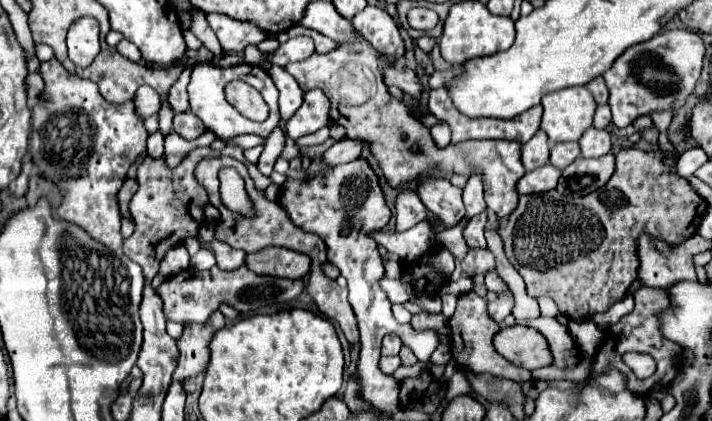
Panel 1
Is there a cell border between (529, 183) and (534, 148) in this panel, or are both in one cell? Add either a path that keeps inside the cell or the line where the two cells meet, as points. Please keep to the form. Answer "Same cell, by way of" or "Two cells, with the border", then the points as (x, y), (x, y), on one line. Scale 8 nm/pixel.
Two cells, with the border (526, 172), (534, 171), (535, 169), (543, 167), (543, 165), (546, 165), (550, 162)

